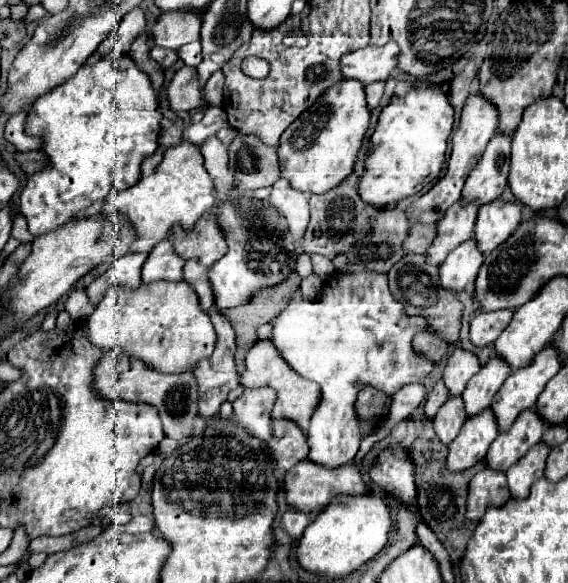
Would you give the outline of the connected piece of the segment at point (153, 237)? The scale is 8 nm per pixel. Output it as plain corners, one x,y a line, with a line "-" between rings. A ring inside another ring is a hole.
182,140
164,152
162,162
150,176
144,176
132,188
112,190
102,214
110,218
112,214
126,214
138,232
132,252
150,252
162,238
168,238
174,224
182,224
184,230
190,230
204,212
210,212
216,204
214,192
216,186
204,166
200,146

